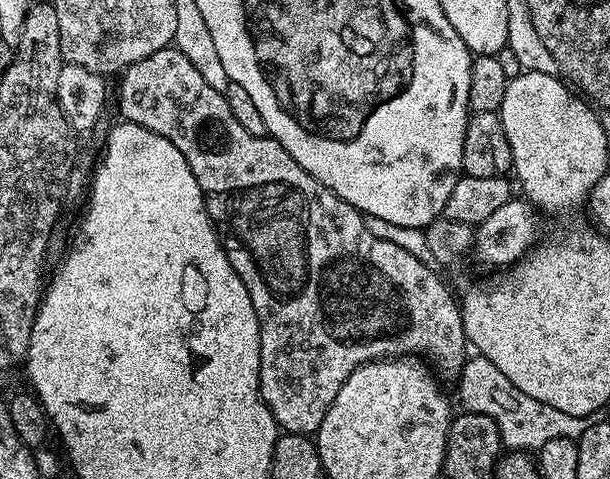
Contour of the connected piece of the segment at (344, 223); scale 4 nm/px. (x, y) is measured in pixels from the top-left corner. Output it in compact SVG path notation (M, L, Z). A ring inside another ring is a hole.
M171 46L156 50L156 54L125 69L120 79L122 81L118 84L118 108L126 115L123 117L131 124L139 124L168 138L168 142L172 142L172 146L176 146L176 150L184 154L203 196L206 197L206 209L211 220L214 221L215 228L218 229L228 262L232 262L236 274L240 274L252 298L252 306L256 310L260 330L260 382L262 383L260 395L283 433L295 436L310 436L317 433L320 422L324 422L324 414L328 406L332 406L336 394L340 394L340 386L344 386L348 374L352 374L352 370L373 360L421 354L443 377L446 375L454 378L461 373L462 366L468 359L468 352L465 352L468 341L462 321L462 310L456 296L454 300L453 294L450 293L449 286L433 272L435 269L429 263L416 259L412 253L401 249L395 243L386 242L383 238L372 234L365 225L363 213L357 212L352 205L344 202L332 190L328 190L319 180L312 178L312 174L308 174L304 166L294 161L292 154L288 154L288 150L284 150L280 142L276 142L269 135L248 134L248 130L244 130L244 126L236 122L236 114L232 114L225 95L212 90L212 86L208 86L208 82L200 78L196 66L192 66L192 62L184 58L179 48Z

